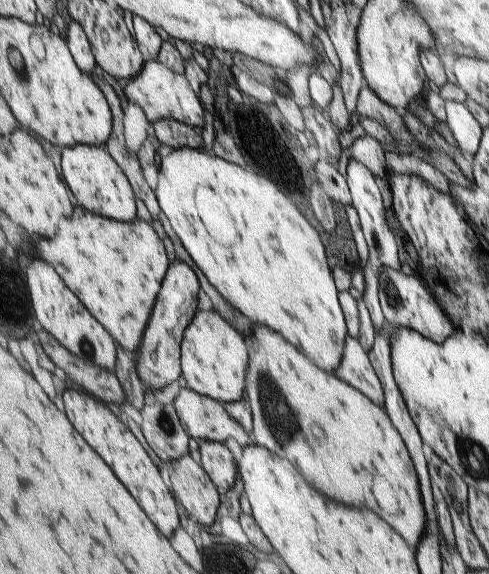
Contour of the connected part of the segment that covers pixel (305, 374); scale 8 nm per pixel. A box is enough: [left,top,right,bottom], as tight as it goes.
[248,325,428,549]

